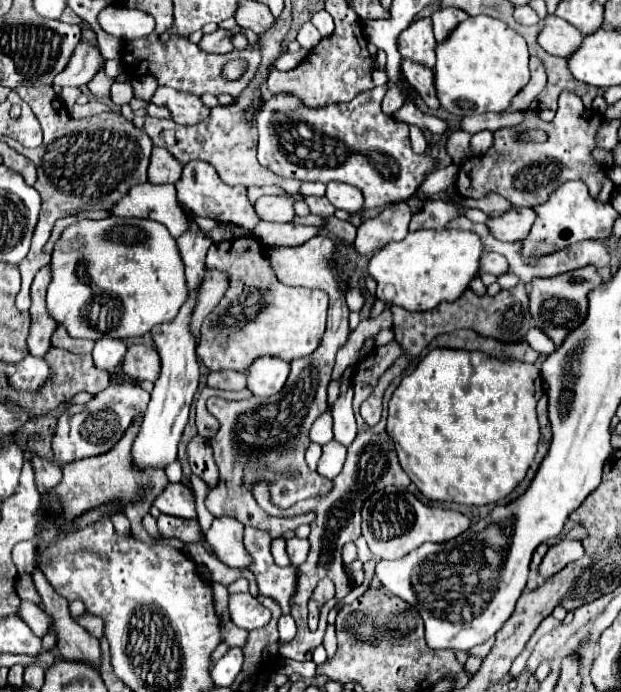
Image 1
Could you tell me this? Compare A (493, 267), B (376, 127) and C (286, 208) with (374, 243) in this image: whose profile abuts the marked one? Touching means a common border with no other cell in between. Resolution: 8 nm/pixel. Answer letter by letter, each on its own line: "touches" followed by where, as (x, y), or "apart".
A: apart
B: touches (394, 202)
C: apart

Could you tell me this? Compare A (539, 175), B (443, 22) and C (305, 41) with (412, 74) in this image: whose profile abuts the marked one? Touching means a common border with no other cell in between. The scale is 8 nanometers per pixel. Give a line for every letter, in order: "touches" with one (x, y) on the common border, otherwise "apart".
A: apart
B: apart
C: apart

